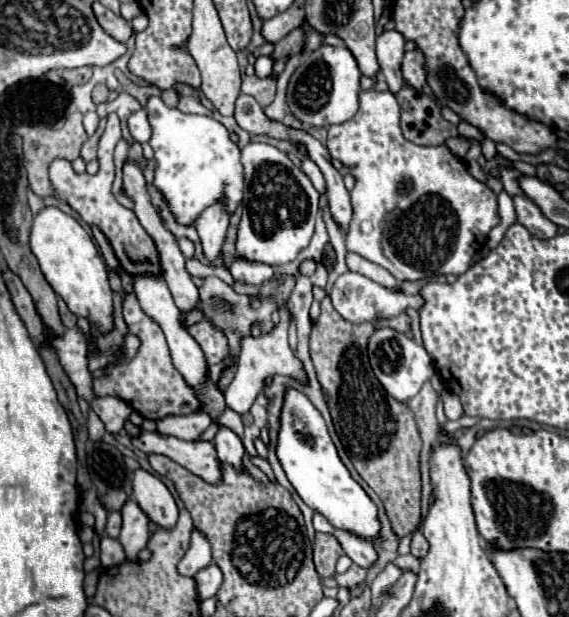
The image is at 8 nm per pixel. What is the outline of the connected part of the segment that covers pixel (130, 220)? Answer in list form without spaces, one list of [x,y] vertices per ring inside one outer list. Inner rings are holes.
[[[111,112],[107,116],[107,128],[101,136],[99,142],[99,162],[103,164],[103,168],[99,168],[99,172],[95,176],[89,174],[75,174],[71,164],[67,160],[55,160],[49,166],[49,176],[51,182],[57,190],[57,198],[65,200],[71,208],[75,208],[79,212],[79,216],[91,224],[91,226],[99,226],[101,232],[107,236],[107,240],[111,242],[115,256],[119,258],[123,270],[131,272],[131,274],[139,274],[139,272],[149,272],[149,274],[159,274],[159,254],[155,248],[155,242],[149,238],[149,234],[145,232],[145,228],[139,224],[137,216],[133,214],[133,210],[123,208],[113,192],[113,180],[115,180],[115,166],[113,166],[113,148],[117,144],[117,138],[121,138],[121,128],[119,128],[119,116],[115,112]]]

